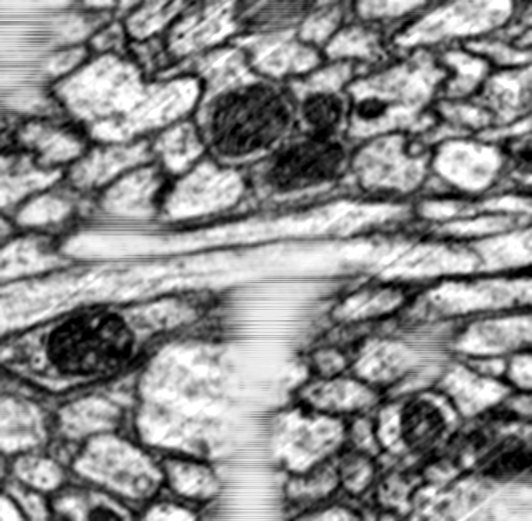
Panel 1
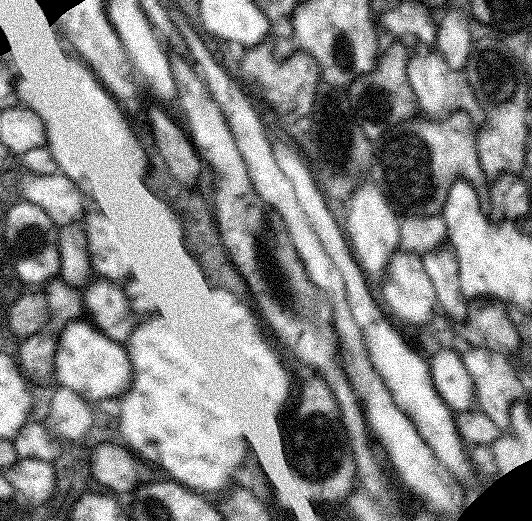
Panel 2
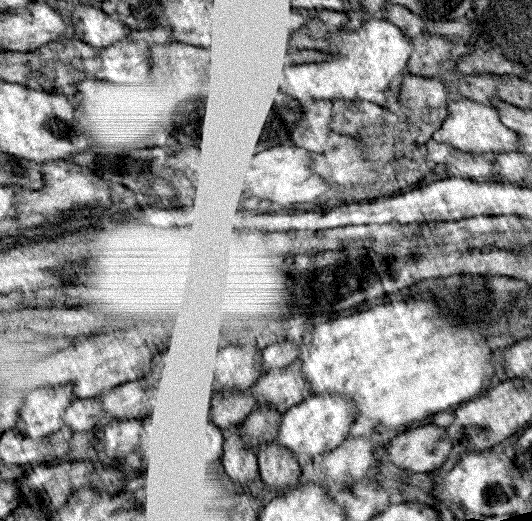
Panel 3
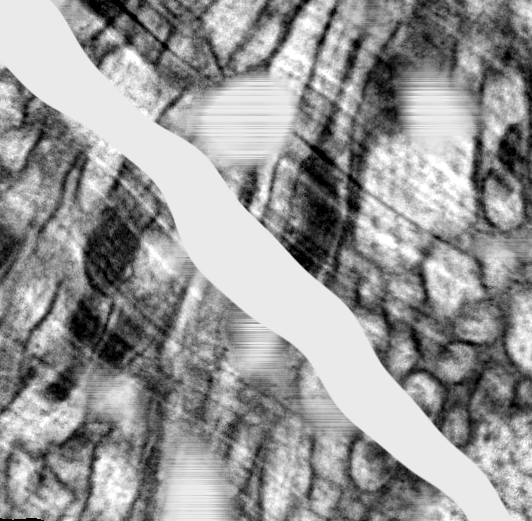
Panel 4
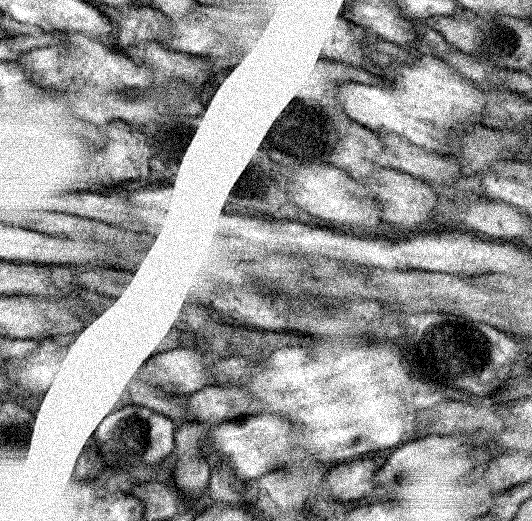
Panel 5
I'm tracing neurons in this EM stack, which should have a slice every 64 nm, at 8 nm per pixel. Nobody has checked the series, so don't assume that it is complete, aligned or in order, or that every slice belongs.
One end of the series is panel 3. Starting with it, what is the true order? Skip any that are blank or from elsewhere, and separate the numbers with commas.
3, 4, 2, 5, 1

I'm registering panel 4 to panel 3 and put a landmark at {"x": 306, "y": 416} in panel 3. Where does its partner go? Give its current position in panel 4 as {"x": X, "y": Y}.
{"x": 438, "y": 276}

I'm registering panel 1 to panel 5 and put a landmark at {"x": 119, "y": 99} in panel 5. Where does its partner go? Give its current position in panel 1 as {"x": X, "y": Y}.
{"x": 394, "y": 110}

